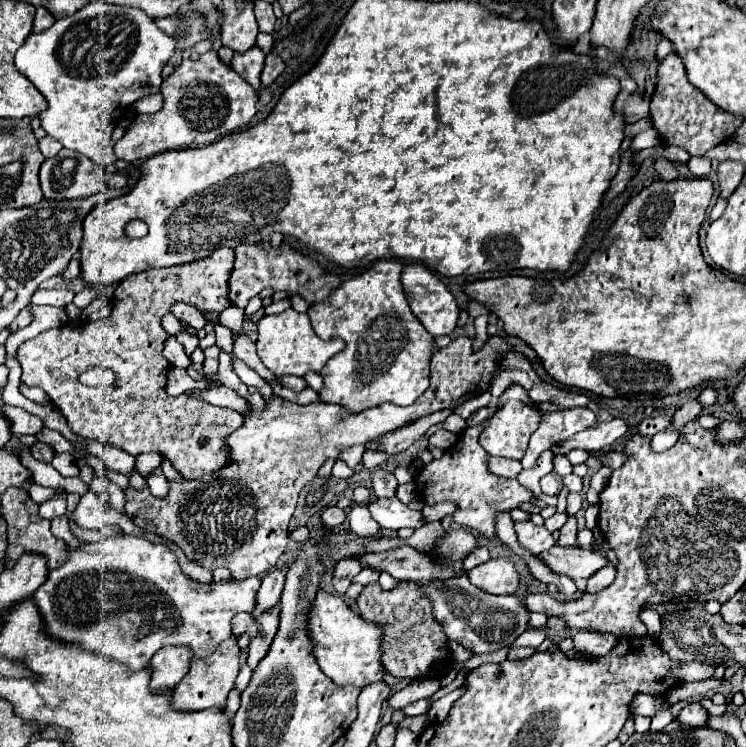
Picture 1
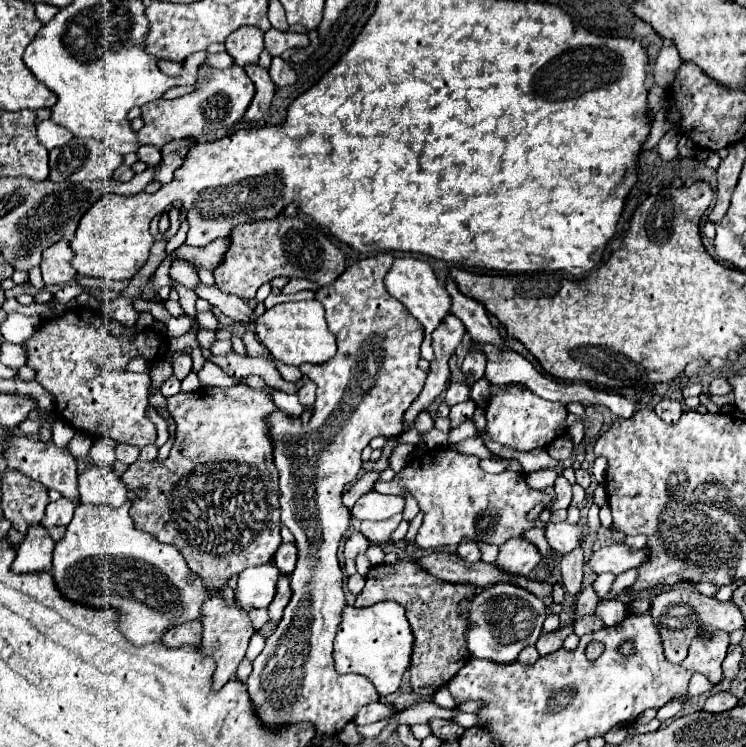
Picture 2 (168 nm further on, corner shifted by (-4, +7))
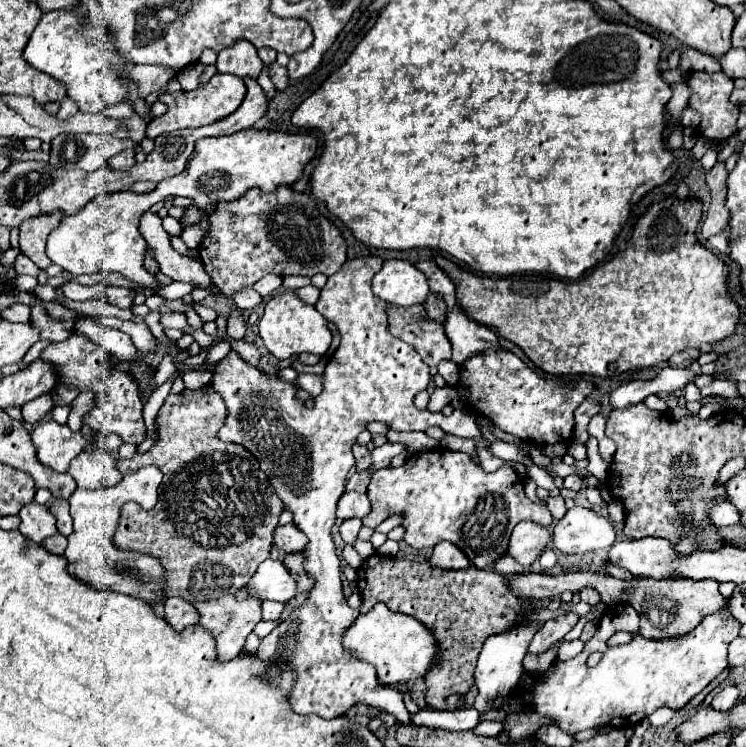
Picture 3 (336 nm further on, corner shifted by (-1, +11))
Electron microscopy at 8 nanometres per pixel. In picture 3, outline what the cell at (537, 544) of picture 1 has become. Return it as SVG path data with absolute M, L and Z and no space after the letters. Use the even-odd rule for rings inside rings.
M573 506L553 528L553 546L565 554L585 554L615 542L613 524L591 508Z

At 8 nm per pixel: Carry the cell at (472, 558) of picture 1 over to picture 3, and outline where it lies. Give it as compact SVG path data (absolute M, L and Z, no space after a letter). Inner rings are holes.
M439 542L433 548L433 554L431 554L429 562L435 568L447 568L447 570L461 570L461 568L471 566L469 558L453 542Z

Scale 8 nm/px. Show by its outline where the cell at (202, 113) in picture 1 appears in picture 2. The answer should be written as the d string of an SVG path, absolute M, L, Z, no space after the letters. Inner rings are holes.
M202 66L198 74L198 84L200 88L188 96L176 100L160 98L142 106L141 117L146 124L140 130L140 144L152 144L156 148L162 148L166 142L176 138L210 136L212 132L228 130L244 116L254 98L254 84L240 66L232 66L226 70Z

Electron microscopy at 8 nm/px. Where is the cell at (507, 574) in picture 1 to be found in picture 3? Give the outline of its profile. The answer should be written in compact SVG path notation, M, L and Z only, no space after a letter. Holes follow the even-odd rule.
M521 522L515 526L509 546L507 546L507 554L521 566L529 568L545 550L547 542L551 540L551 534L547 528L533 524L533 522Z

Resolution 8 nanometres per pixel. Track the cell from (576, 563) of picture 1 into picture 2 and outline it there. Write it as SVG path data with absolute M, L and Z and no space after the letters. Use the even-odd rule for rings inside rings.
M612 544L596 550L590 558L590 566L596 574L610 572L614 576L630 570L630 568L640 568L640 564L648 562L650 548L644 546L640 550L634 550L626 544Z

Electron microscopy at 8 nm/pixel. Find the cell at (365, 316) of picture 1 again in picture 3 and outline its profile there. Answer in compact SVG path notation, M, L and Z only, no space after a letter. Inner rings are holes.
M381 256L347 260L341 272L333 274L321 290L315 308L329 322L339 326L341 342L323 370L323 392L315 398L313 410L295 398L293 384L283 382L276 374L259 372L241 360L237 352L229 352L229 356L217 364L211 386L221 392L229 410L225 428L221 428L221 440L245 446L259 460L261 470L267 474L285 510L293 514L293 524L309 538L303 550L305 572L315 584L307 600L261 640L255 652L257 660L285 662L287 668L295 672L289 704L297 714L337 718L357 704L369 704L393 714L401 724L413 724L403 704L403 694L377 684L375 668L353 660L341 644L341 632L359 612L347 604L343 594L341 566L331 538L331 528L337 520L335 510L345 492L347 474L355 466L351 446L367 427L365 416L373 416L369 422L383 422L399 432L441 426L445 432L465 438L483 438L483 434L475 416L467 410L447 418L443 414L421 414L421 410L415 408L413 398L427 388L431 374L421 356L389 332L389 304L379 300L371 290L371 280L383 262ZM313 412L321 416L313 416Z

